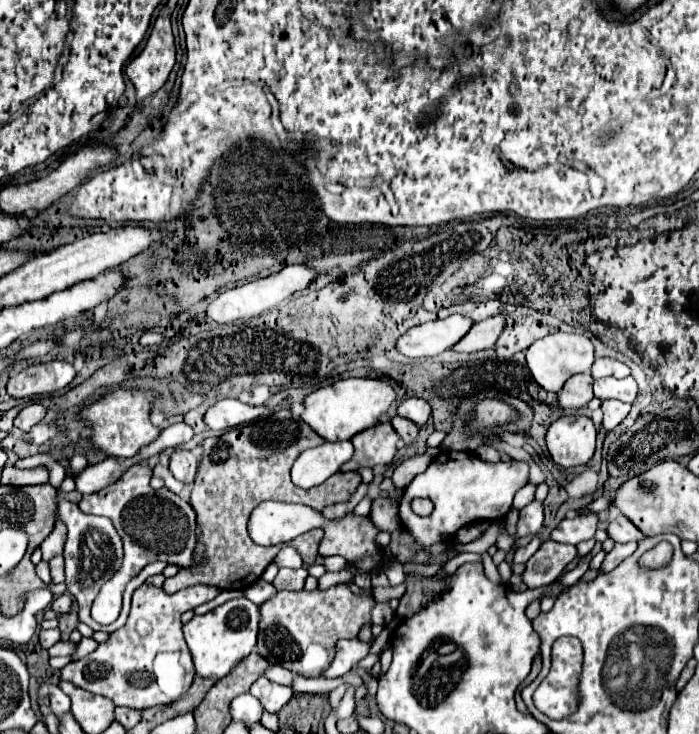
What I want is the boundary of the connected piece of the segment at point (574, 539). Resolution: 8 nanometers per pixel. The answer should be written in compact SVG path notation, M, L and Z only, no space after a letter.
M582 512L576 518L564 518L554 530L552 530L552 540L562 542L562 544L578 544L584 540L594 538L598 526L598 516L594 512Z

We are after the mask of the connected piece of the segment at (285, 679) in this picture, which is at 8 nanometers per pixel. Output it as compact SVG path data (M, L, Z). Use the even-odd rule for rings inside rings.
M270 666L270 668L264 672L264 676L270 678L272 682L278 682L278 684L282 684L282 686L288 686L288 688L292 688L292 682L294 682L294 678L296 678L296 674L292 674L290 670L286 670L286 668L282 668L282 666Z

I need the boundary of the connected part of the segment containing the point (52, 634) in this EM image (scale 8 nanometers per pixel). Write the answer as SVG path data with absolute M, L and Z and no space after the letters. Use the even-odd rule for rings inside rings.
M58 628L56 630L40 630L40 644L42 644L42 648L48 650L58 640L60 640L60 630Z

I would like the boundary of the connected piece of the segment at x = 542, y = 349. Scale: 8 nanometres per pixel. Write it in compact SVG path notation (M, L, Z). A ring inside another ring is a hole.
M556 332L548 334L540 340L536 340L528 350L526 350L526 362L528 368L534 376L534 380L550 392L560 392L564 382L578 374L578 372L590 372L590 366L594 362L594 346L588 336L584 334L566 334L566 332Z

